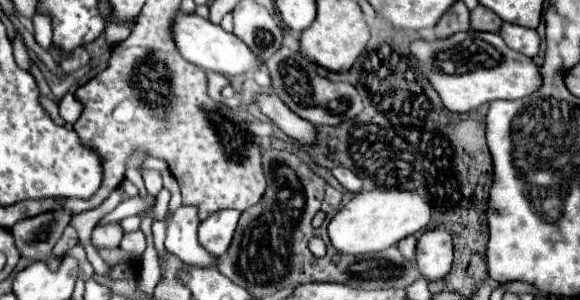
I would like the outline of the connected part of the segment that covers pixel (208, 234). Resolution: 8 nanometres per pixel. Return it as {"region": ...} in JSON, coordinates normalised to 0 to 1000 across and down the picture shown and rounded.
{"region":[[[384,697],[384,703],[367,710],[353,737],[347,737],[343,743],[343,803],[347,803],[347,817],[357,837],[371,843],[371,850],[391,843],[391,830],[398,817],[398,790],[405,783],[412,723],[416,723],[416,703]]]}

